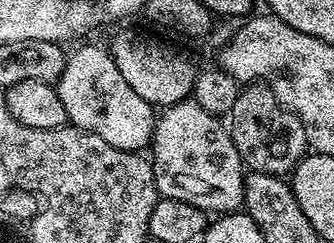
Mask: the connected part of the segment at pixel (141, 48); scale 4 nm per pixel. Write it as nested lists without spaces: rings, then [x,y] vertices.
[[[120,30],[112,38],[110,53],[114,64],[118,64],[118,72],[126,79],[126,84],[142,96],[154,108],[167,108],[185,101],[191,95],[197,67],[192,67],[188,58],[183,58],[176,50],[163,46],[156,38],[148,34],[139,34],[136,30]]]

